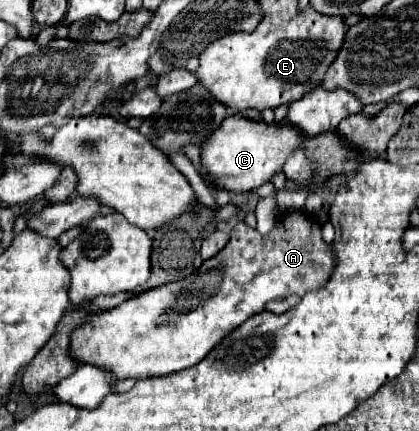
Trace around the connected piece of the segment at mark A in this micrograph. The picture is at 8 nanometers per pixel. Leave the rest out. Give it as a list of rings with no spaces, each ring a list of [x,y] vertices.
[[[303,212],[287,214],[267,236],[261,236],[257,230],[239,222],[233,232],[229,244],[213,256],[211,260],[203,262],[197,272],[191,276],[169,282],[151,290],[145,290],[123,304],[105,310],[103,314],[91,316],[81,326],[71,332],[69,340],[69,354],[79,364],[95,364],[97,368],[107,368],[107,372],[115,372],[119,380],[125,378],[153,378],[153,376],[167,376],[179,372],[183,368],[199,364],[227,332],[235,330],[247,318],[265,310],[265,304],[275,298],[283,298],[287,294],[303,296],[309,290],[323,288],[329,280],[329,274],[335,266],[333,246],[323,242],[321,238],[321,224]]]

